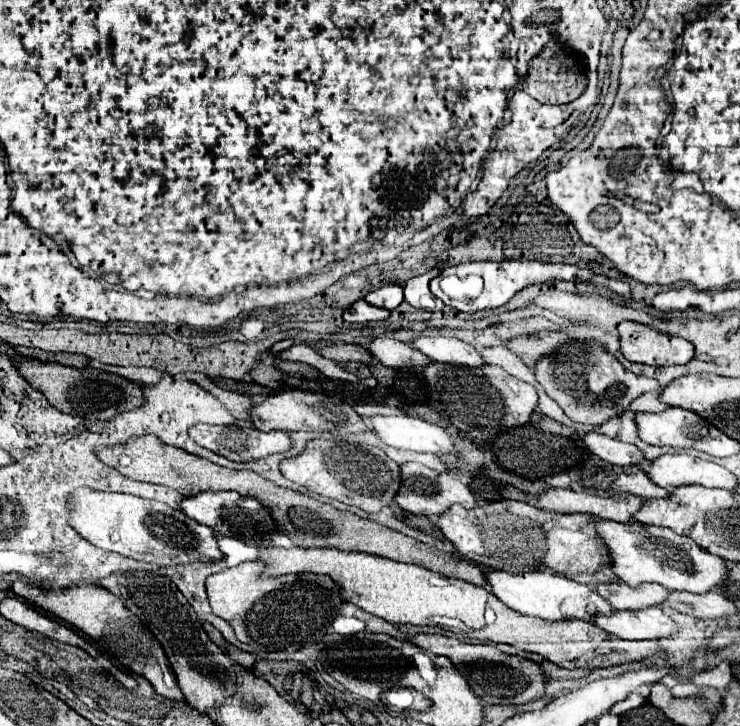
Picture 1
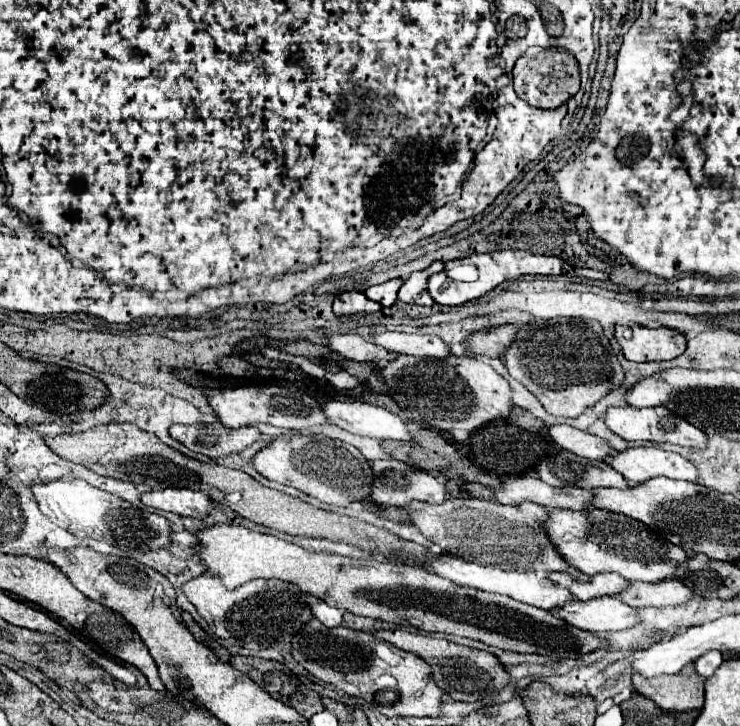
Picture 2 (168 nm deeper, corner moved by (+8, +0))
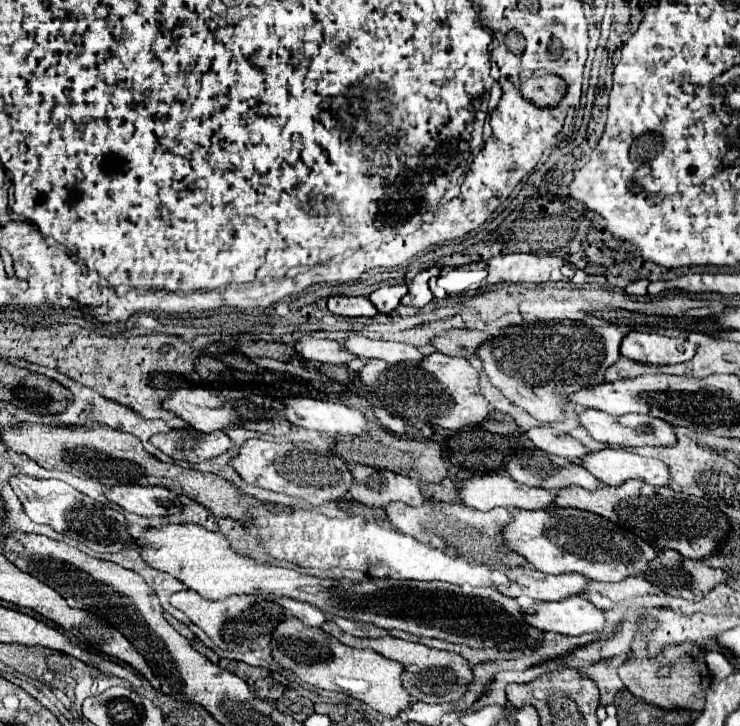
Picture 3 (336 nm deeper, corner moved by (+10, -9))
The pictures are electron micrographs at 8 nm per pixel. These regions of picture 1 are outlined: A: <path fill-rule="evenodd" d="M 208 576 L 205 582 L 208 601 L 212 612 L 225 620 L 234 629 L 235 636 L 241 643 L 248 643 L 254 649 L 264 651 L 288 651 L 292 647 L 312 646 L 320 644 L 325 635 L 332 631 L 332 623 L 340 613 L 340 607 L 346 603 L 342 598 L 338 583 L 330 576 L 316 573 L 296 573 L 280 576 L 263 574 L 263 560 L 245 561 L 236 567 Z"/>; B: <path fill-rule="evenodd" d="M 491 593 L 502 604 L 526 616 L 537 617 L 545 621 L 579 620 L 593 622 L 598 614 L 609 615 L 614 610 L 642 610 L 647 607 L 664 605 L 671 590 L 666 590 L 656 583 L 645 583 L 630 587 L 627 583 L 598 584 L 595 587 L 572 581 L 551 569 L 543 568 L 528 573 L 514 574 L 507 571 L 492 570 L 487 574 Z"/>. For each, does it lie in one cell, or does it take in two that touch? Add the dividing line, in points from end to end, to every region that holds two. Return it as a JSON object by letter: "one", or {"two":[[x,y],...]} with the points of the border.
{"A":"one","B":{"two":[[595,587],[594,589],[614,609]]}}

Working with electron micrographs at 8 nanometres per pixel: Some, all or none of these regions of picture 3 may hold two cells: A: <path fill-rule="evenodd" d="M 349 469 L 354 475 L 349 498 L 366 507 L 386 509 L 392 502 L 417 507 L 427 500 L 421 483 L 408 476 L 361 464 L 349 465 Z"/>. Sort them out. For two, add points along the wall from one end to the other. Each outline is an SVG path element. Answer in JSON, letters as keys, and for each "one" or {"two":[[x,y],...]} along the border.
{"A":"one"}

